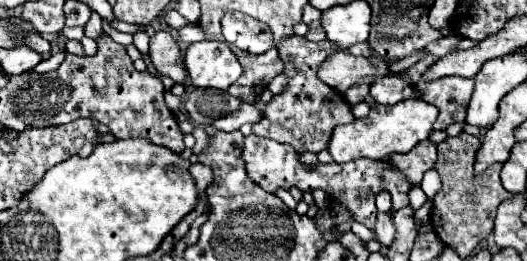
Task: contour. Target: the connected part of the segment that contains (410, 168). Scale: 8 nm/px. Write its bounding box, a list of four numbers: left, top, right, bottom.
[389,140,437,184]

